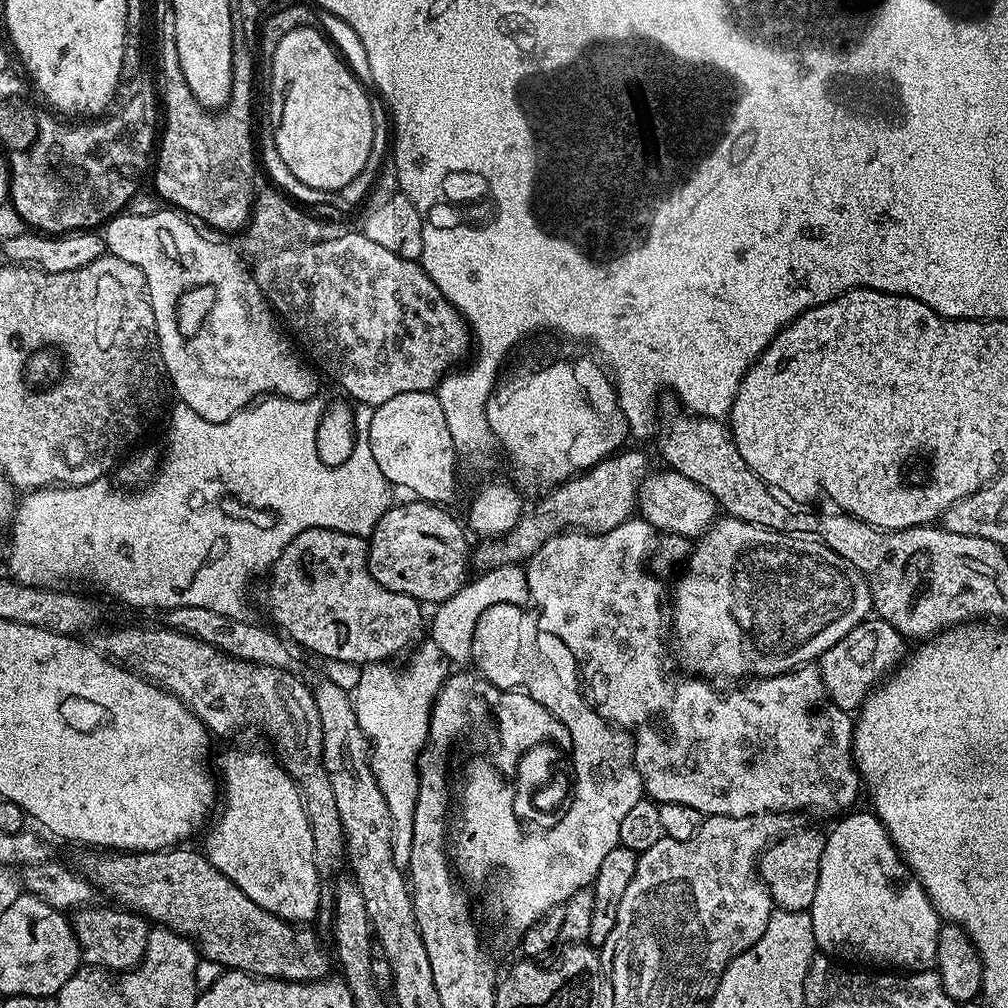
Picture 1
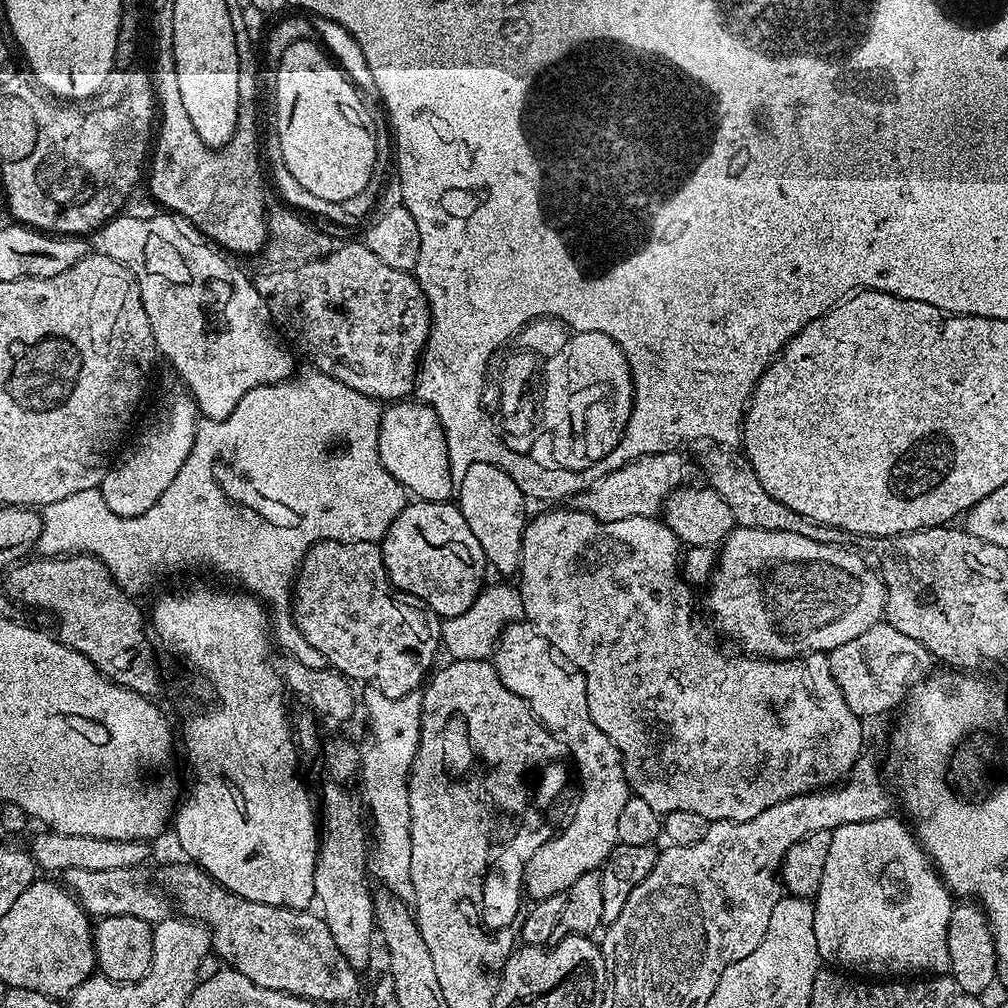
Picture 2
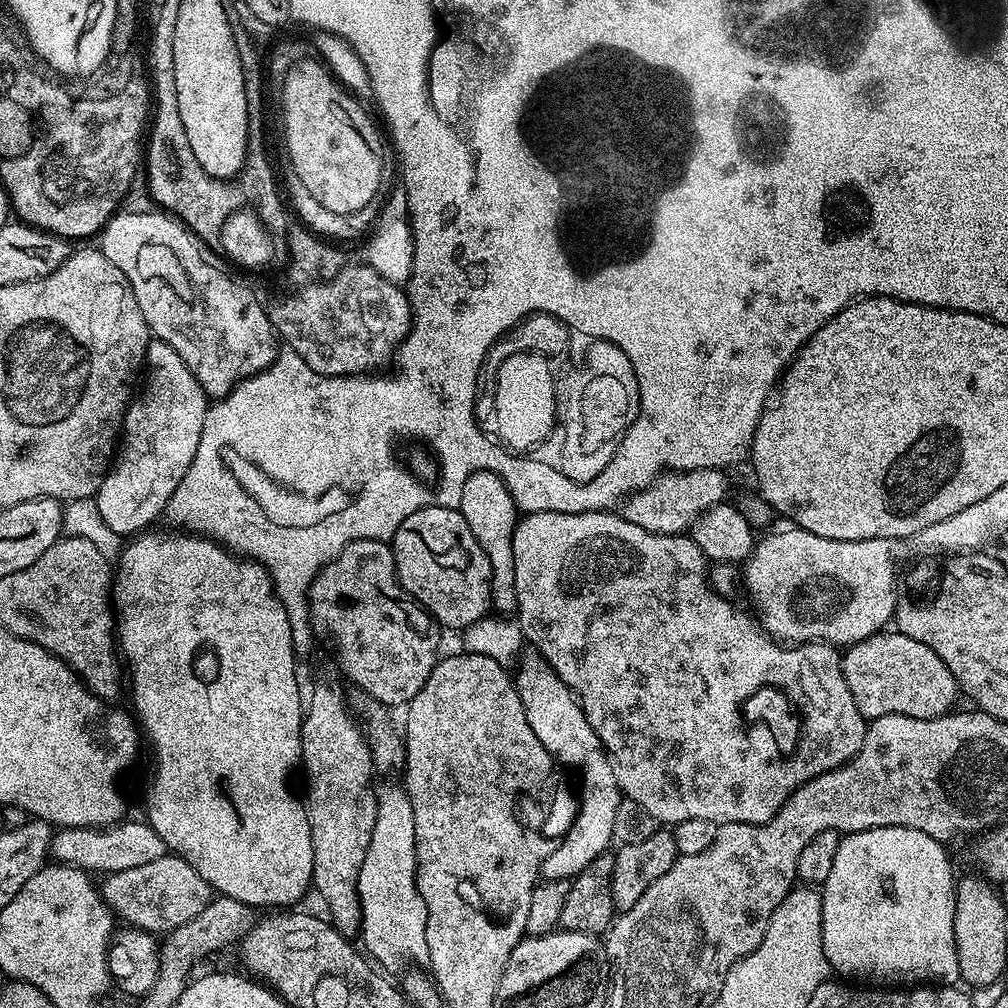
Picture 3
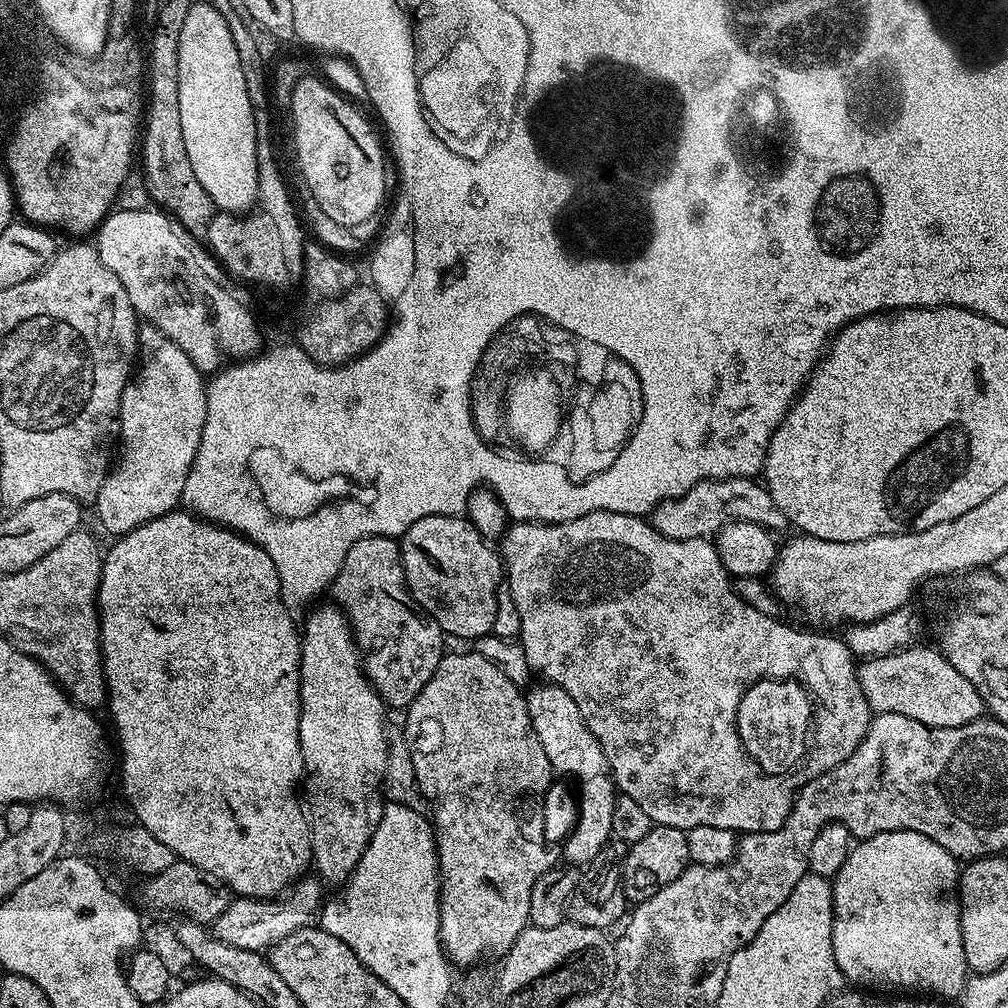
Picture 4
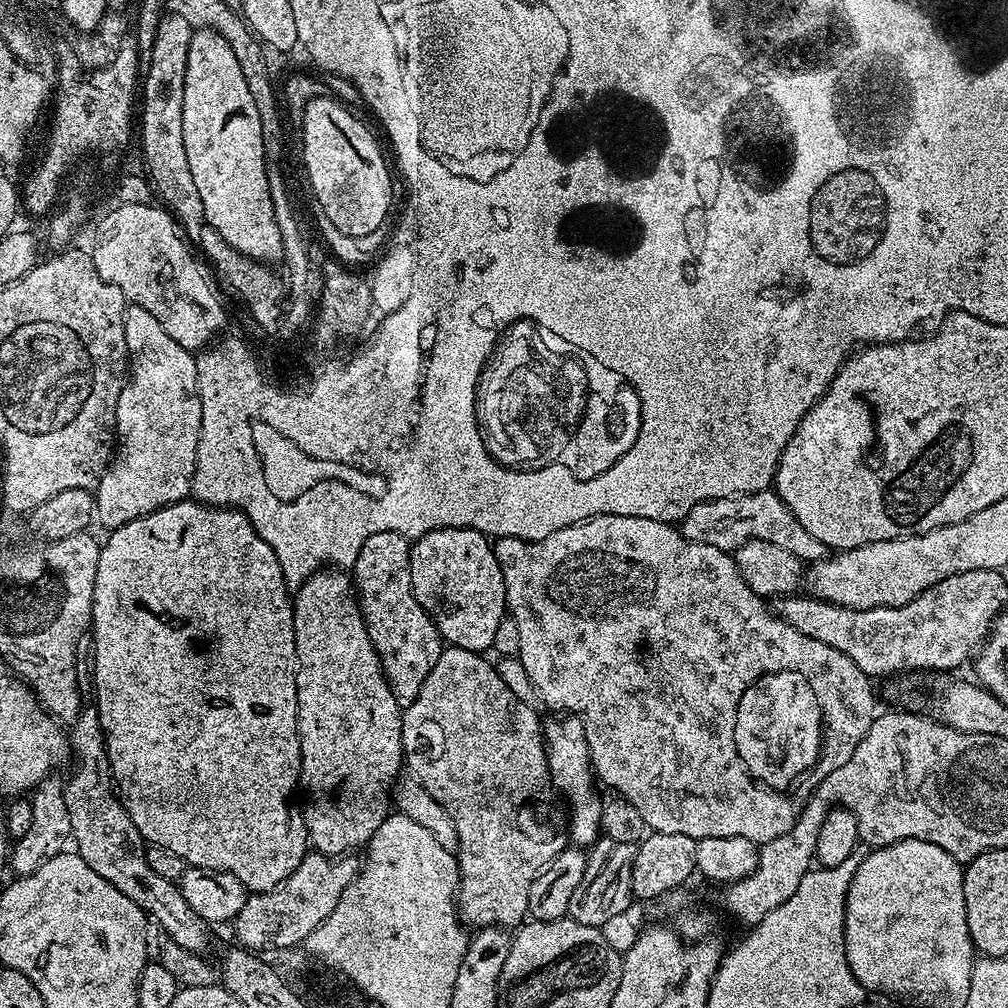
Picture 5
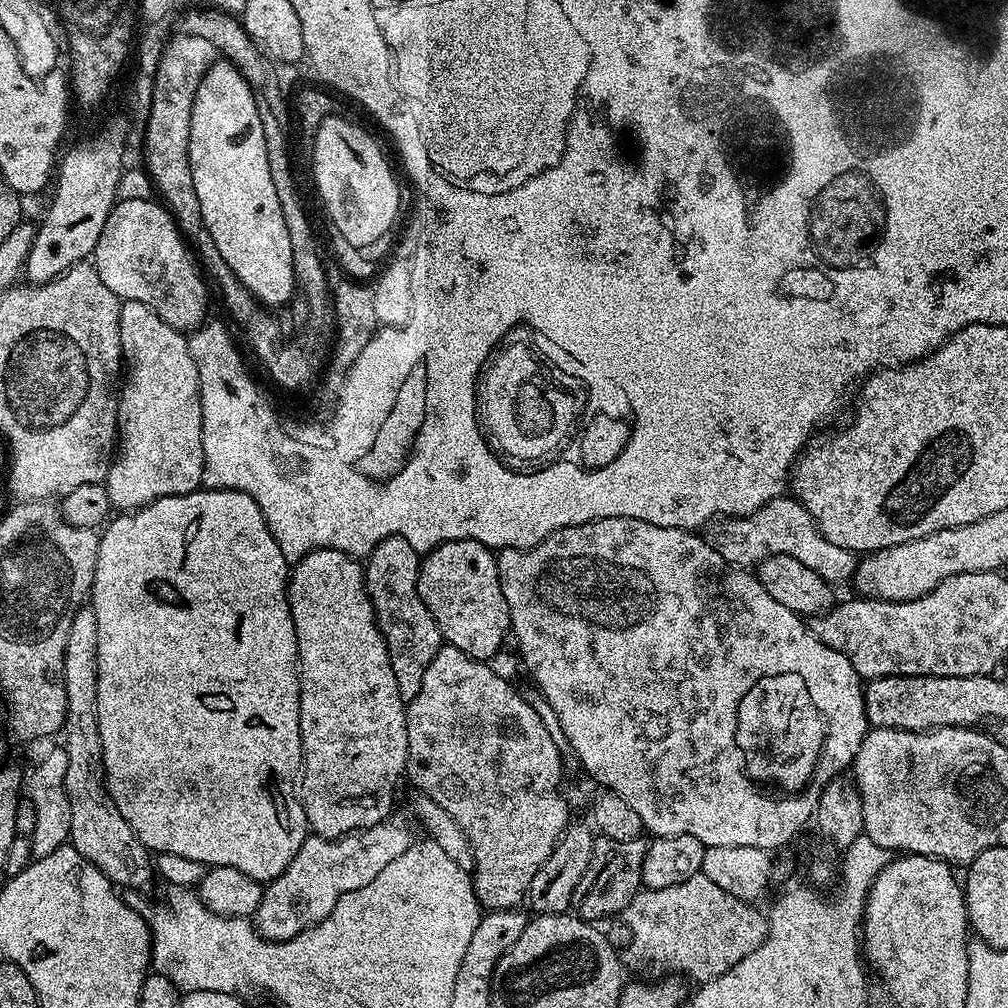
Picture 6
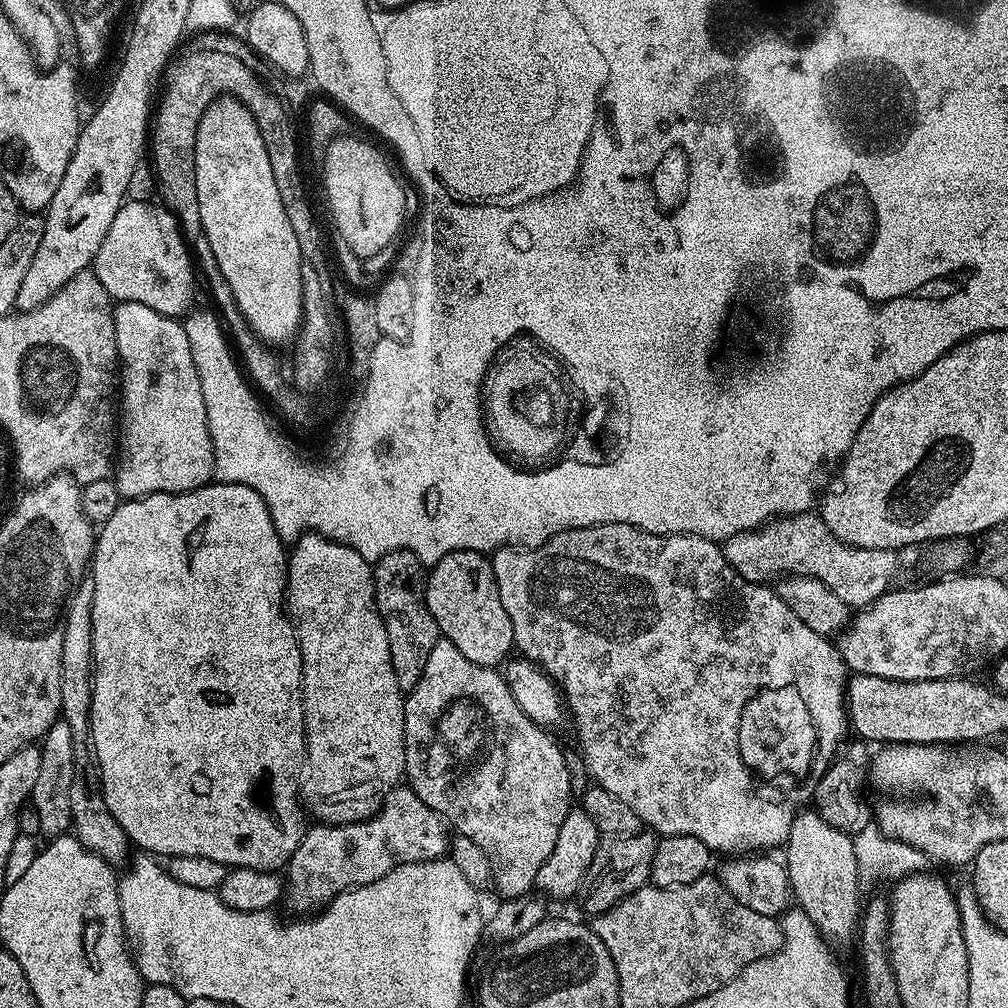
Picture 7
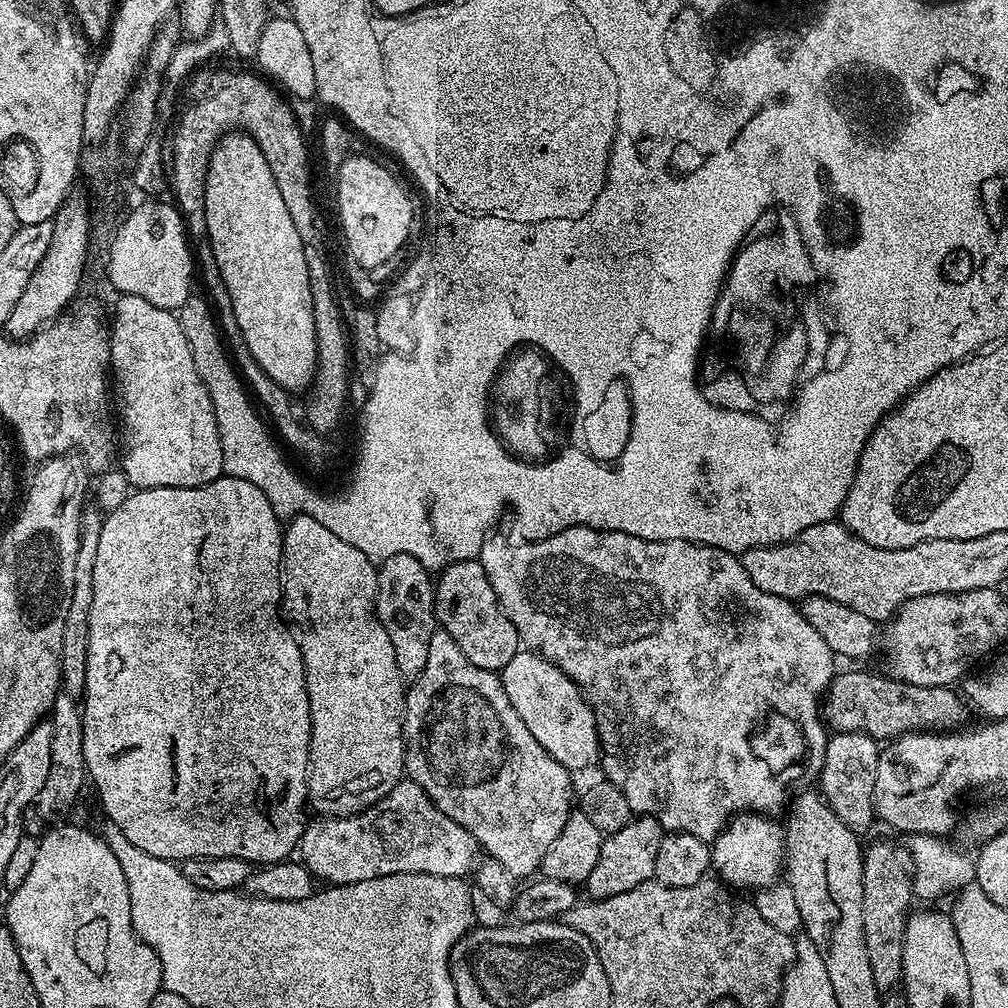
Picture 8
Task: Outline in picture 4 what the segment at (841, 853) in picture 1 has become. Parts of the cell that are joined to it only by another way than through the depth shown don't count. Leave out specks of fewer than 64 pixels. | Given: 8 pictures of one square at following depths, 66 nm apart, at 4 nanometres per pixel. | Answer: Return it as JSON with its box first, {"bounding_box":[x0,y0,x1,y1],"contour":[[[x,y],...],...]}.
{"bounding_box":[832,831,970,1002],"contour":[[[917,831],[879,832],[855,843],[832,880],[834,960],[845,981],[876,994],[927,994],[944,1002],[963,997],[970,969],[962,950],[959,878],[956,857]]]}

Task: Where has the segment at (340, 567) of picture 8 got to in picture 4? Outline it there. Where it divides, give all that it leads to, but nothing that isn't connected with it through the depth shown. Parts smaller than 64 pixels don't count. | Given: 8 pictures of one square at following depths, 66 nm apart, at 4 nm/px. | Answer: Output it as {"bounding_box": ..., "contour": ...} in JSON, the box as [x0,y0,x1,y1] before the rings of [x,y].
{"bounding_box":[300,602,389,886],"contour":[[[327,602],[321,608],[313,607],[307,613],[308,621],[302,624],[302,635],[300,637],[300,749],[304,759],[304,775],[302,777],[302,804],[306,809],[308,817],[308,833],[312,839],[312,864],[316,868],[315,875],[325,885],[337,884],[343,886],[352,877],[352,871],[358,866],[370,838],[374,838],[374,830],[378,830],[378,822],[382,818],[382,810],[386,803],[382,793],[381,784],[384,780],[384,771],[389,764],[389,745],[386,727],[386,705],[380,695],[368,681],[364,673],[364,666],[359,648],[356,646],[356,637],[352,635],[352,625],[348,623],[348,617],[344,611],[336,607],[335,603]]]}

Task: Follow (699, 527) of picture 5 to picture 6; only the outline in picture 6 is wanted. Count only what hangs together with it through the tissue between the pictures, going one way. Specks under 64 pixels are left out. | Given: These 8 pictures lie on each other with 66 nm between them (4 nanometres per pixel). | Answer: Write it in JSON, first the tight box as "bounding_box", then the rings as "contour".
{"bounding_box":[710,494,858,582],"contour":[[[788,494],[779,496],[749,516],[724,518],[713,523],[711,528],[710,543],[718,550],[718,554],[722,554],[722,558],[726,558],[728,564],[756,566],[768,555],[786,554],[790,558],[798,558],[802,566],[810,566],[810,570],[814,570],[814,574],[823,580],[837,582],[847,576],[849,579],[855,573],[858,563],[857,557],[850,550],[842,550],[842,546],[826,542],[808,511]]]}

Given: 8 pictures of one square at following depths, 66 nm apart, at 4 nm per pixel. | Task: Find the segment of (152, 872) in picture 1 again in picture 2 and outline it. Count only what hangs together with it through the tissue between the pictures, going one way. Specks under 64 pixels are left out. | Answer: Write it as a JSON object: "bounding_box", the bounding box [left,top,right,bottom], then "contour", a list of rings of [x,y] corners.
{"bounding_box":[158,863,361,1006],"contour":[[[183,863],[170,865],[161,876],[158,876],[159,883],[168,893],[171,903],[175,907],[177,904],[181,908],[179,911],[187,919],[195,920],[211,931],[212,952],[227,967],[233,968],[238,974],[246,974],[246,978],[250,978],[254,986],[315,1000],[320,1006],[348,1004],[351,1000],[359,998],[361,973],[353,970],[350,962],[342,958],[342,950],[338,950],[334,937],[326,927],[326,922],[315,911],[279,908],[278,906],[266,906],[262,902],[250,902],[246,898],[227,892],[217,880],[207,876],[197,864]]]}

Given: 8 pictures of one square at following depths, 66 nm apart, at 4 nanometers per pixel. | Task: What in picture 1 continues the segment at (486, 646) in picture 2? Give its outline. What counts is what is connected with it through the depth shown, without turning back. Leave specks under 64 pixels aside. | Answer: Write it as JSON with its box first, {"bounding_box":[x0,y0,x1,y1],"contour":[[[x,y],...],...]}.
{"bounding_box":[430,565,531,666],"contour":[[[523,565],[489,569],[480,576],[482,577],[474,582],[465,583],[448,600],[443,600],[441,604],[435,605],[433,612],[436,613],[430,616],[431,643],[436,644],[447,660],[456,666],[464,666],[471,661],[474,630],[484,611],[500,604],[526,606],[531,601]]]}

